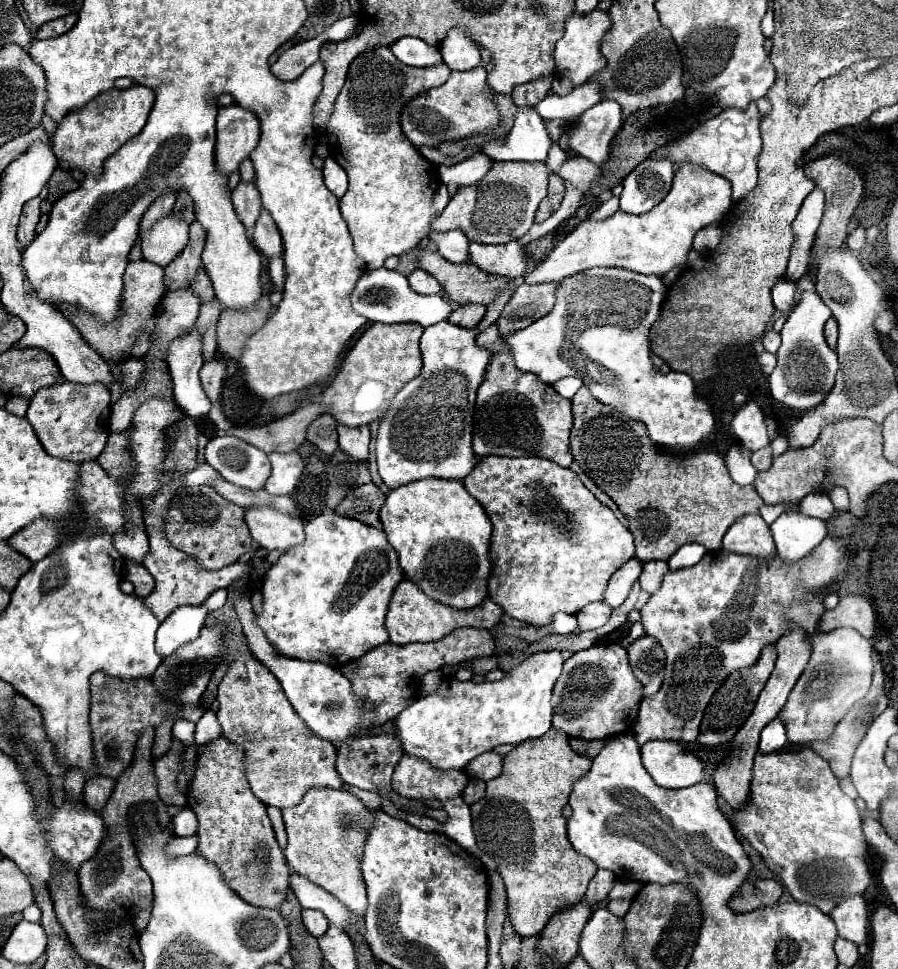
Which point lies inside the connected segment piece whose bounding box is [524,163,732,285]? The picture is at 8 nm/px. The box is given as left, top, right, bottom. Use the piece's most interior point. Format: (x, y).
(653, 243)

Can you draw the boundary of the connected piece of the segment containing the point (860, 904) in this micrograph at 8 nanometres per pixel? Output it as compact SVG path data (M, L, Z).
M862 895L842 899L830 913L838 927L838 935L860 945L868 939L868 911Z

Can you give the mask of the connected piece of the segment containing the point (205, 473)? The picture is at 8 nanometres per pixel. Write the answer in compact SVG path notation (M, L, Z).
M196 459L196 467L186 473L184 477L186 485L210 485L214 483L214 467L210 467L210 463L206 463L204 459Z

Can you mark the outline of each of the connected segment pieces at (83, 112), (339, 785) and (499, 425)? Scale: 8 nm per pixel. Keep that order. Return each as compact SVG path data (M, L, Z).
M132 85L130 89L122 90L110 89L100 94L58 123L58 129L52 137L54 155L68 163L70 169L100 175L104 161L144 129L154 99L154 91L144 85Z
M230 630L223 633L224 645L232 652L232 665L218 687L220 711L216 713L222 735L244 749L246 779L254 795L272 807L294 807L308 789L346 789L336 771L336 747L318 739L294 713L278 679L250 653L246 637Z
M490 325L478 335L482 347L494 351L494 359L486 371L486 379L478 389L476 411L474 411L474 453L480 457L502 455L502 457L546 457L562 467L570 467L572 453L568 447L568 437L572 429L572 401L560 397L552 385L542 383L532 373L522 373L516 369L506 343L496 333L498 325Z

